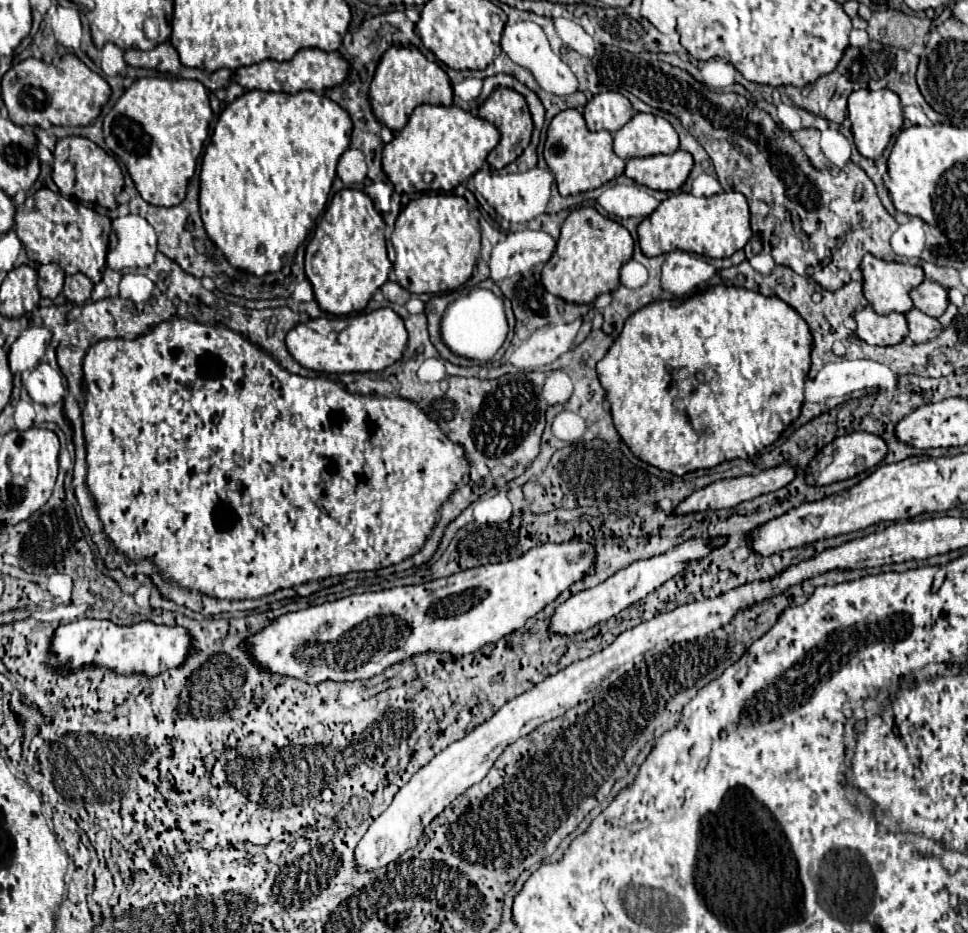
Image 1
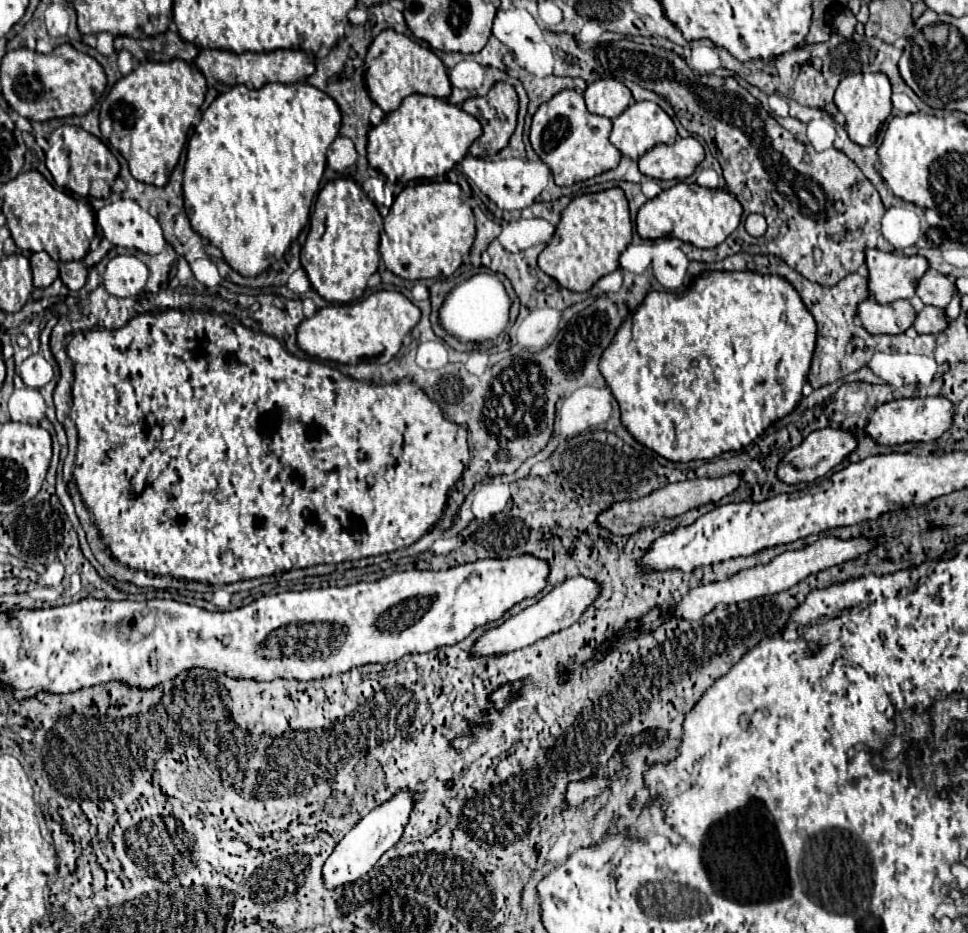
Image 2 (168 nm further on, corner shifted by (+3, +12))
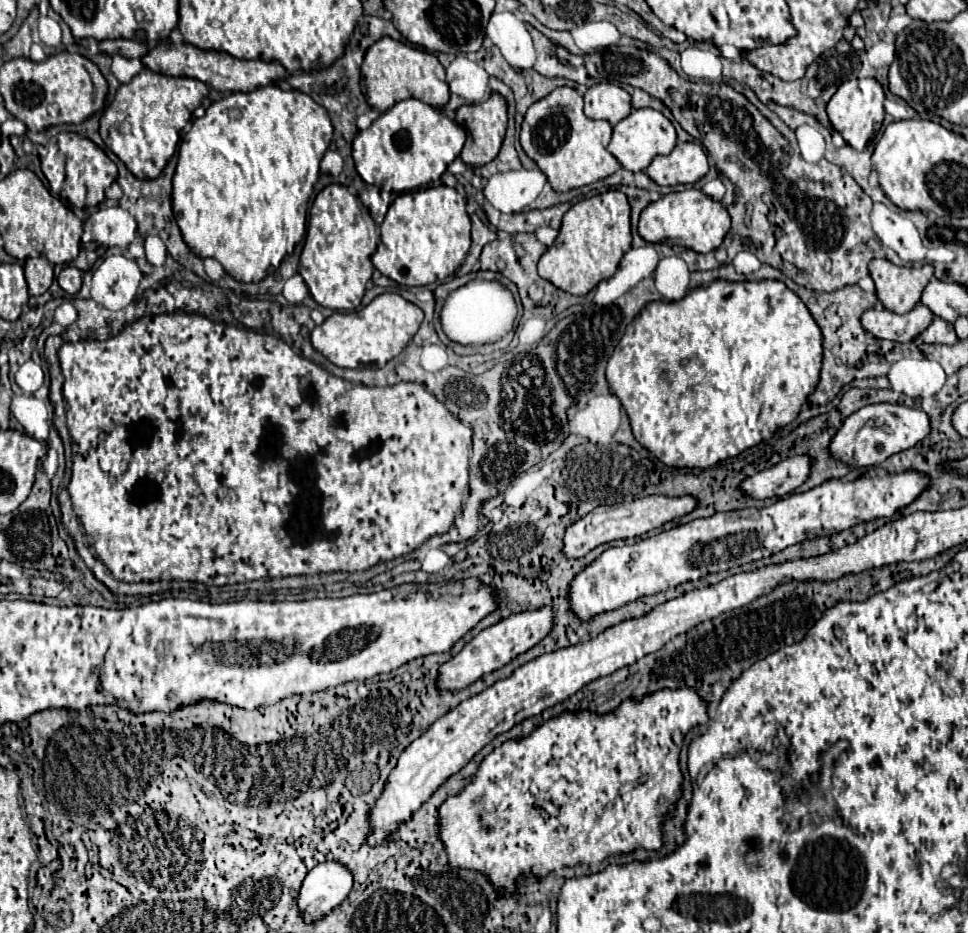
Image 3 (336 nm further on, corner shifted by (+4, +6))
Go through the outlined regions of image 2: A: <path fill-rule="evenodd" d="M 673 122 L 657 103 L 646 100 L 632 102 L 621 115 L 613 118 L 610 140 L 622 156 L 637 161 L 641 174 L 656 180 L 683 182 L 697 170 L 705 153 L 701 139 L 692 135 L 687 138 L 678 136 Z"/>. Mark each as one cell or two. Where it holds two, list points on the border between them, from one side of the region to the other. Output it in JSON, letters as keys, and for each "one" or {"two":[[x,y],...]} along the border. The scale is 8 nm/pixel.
{"A":{"two":[[678,136],[669,144],[657,142],[636,160]]}}

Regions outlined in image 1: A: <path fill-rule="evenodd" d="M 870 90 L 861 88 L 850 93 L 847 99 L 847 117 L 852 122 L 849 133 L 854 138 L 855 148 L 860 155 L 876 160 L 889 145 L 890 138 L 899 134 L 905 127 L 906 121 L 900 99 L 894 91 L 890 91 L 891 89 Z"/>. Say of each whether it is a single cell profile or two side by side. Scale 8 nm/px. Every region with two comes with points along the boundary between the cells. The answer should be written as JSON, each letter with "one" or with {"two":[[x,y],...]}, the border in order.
{"A":"one"}

